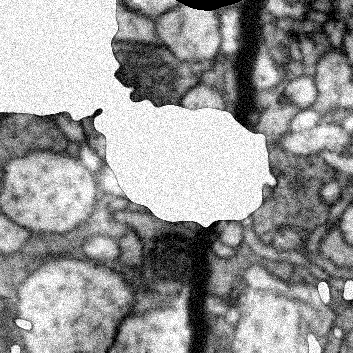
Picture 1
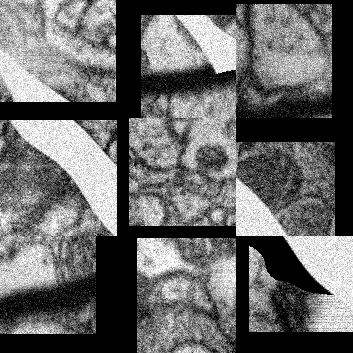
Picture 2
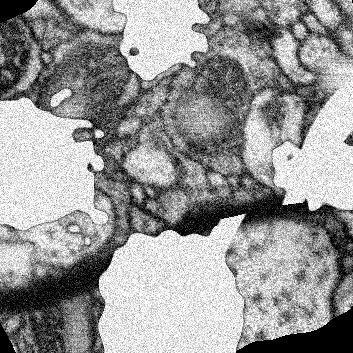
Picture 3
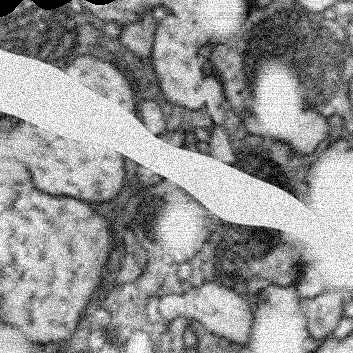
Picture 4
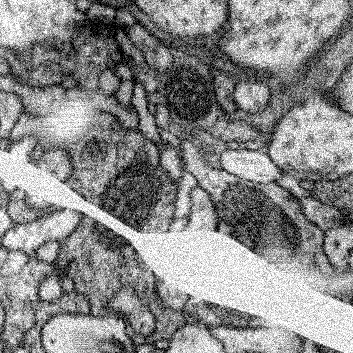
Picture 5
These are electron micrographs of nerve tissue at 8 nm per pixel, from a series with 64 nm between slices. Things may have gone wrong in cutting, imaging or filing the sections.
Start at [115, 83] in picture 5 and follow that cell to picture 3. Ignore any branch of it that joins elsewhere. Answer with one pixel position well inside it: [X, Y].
[274, 134]

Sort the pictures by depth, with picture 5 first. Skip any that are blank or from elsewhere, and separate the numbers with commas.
5, 1, 4, 3, 2

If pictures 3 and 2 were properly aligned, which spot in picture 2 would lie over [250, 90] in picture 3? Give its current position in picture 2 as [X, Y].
[297, 200]

